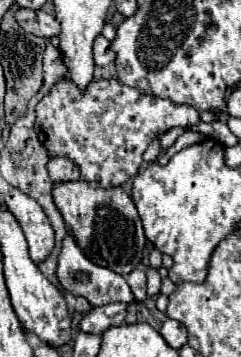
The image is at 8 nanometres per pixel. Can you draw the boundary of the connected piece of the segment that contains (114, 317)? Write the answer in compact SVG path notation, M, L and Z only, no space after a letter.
M105 304L99 308L91 308L79 320L79 330L87 334L101 334L111 326L121 326L127 316L127 304Z

